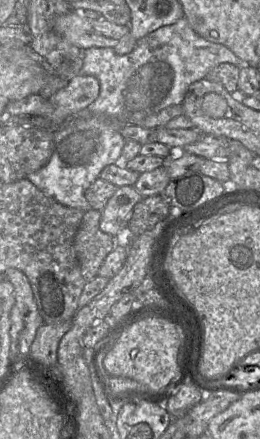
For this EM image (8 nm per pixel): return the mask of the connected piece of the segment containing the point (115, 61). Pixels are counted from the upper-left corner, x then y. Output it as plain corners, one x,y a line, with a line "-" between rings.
185,17
149,33
126,55
117,55
110,47
86,49
81,75
94,76
100,83
97,99
87,107
89,117
73,117
59,128
54,133
51,158
26,178
60,204
89,211
92,208
85,191
106,166
115,164
121,157
126,140
120,129
137,125
138,121
169,106
182,104
188,87
222,63
243,65
226,46
199,36

